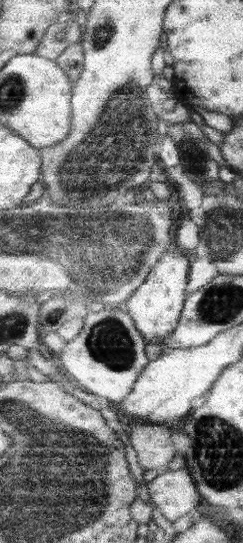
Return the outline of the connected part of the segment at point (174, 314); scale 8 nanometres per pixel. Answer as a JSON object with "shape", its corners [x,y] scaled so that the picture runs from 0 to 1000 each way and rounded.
{"shape":[[[737,457],[671,466],[671,481],[634,490],[605,519],[551,538],[519,564],[564,602],[605,621],[605,630],[671,634],[671,628],[728,610],[778,543],[786,479],[761,462]]]}

